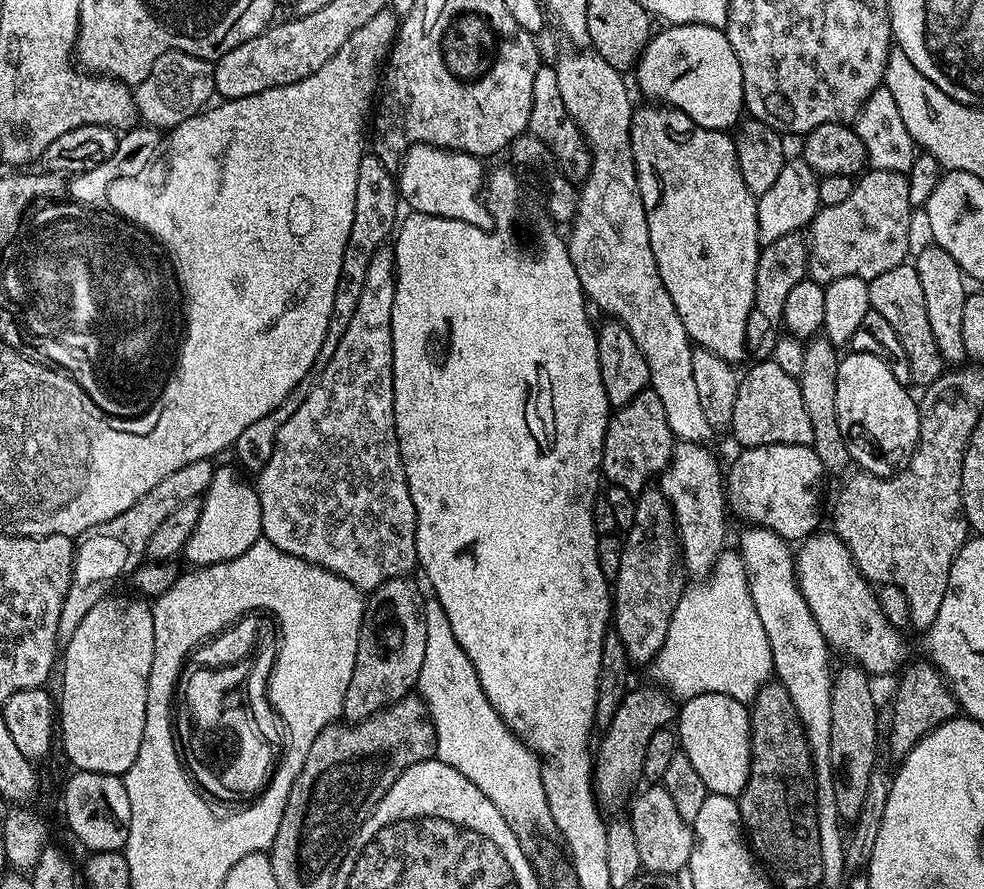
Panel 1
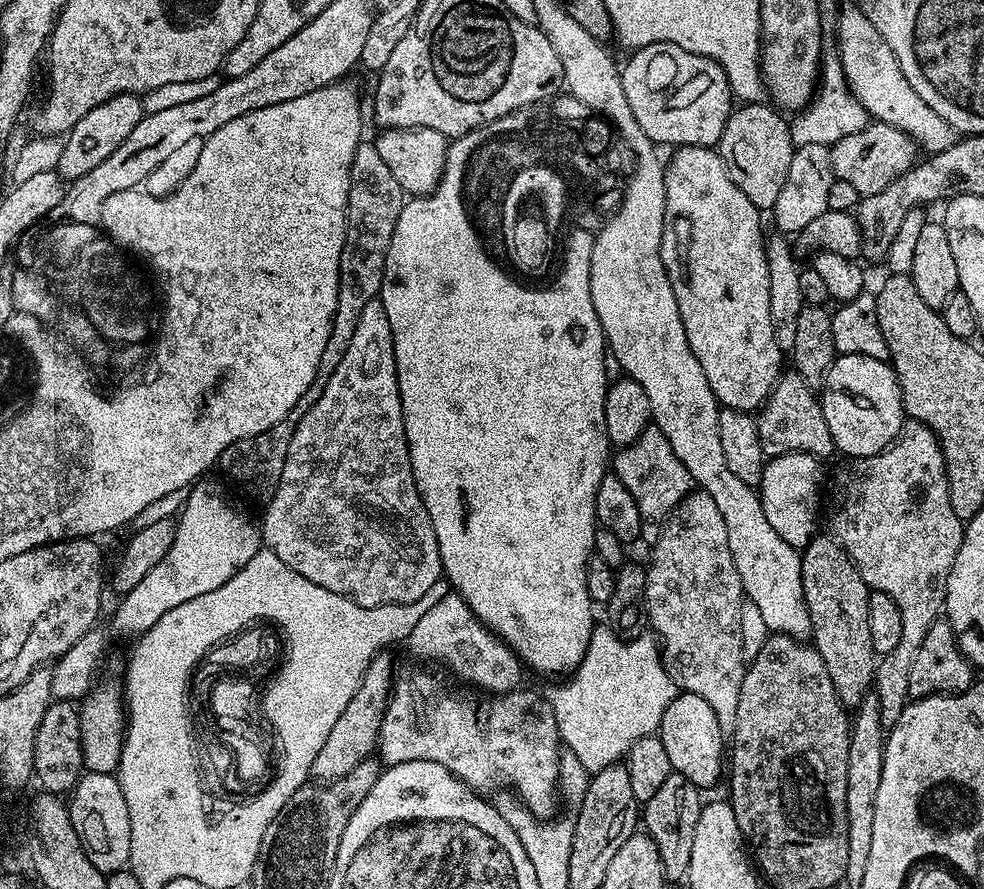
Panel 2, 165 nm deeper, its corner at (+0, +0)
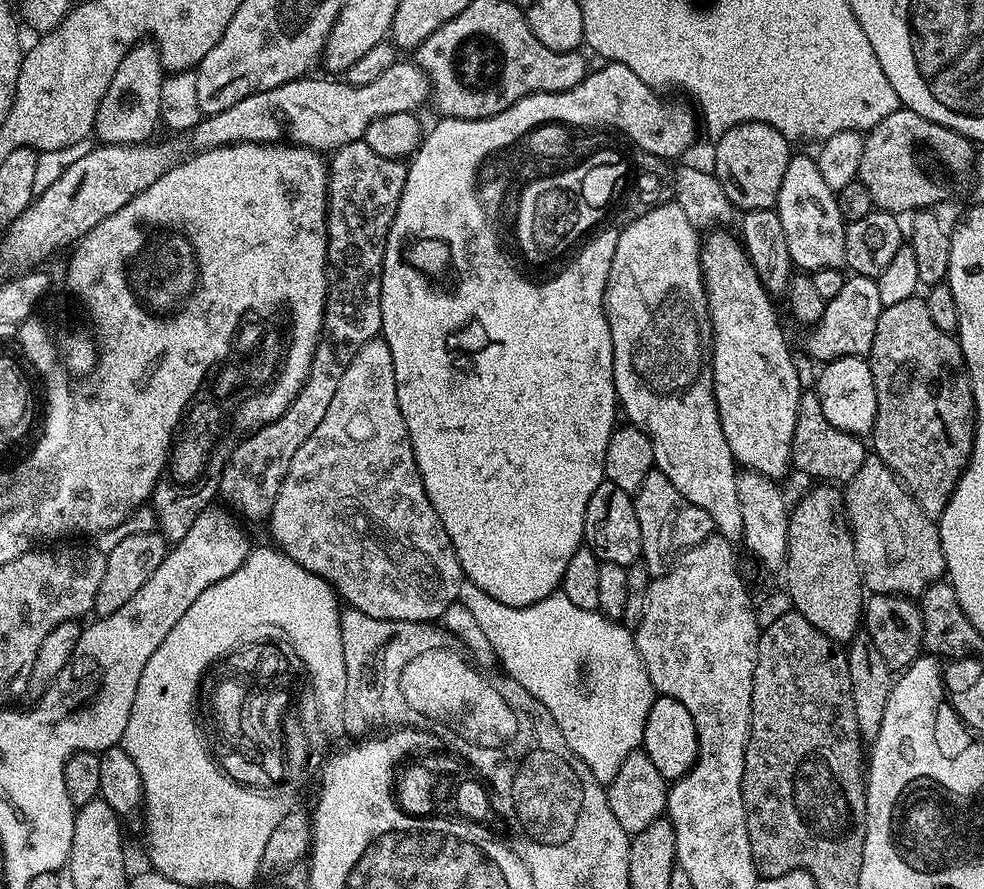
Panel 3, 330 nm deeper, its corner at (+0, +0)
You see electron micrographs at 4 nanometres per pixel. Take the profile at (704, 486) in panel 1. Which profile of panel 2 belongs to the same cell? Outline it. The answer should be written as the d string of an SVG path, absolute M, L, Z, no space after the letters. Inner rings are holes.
M693 490L688 493L688 497L681 502L676 511L672 513L670 522L665 523L660 529L660 536L656 543L651 545L652 561L647 561L648 577L646 578L646 590L644 591L644 606L648 609L648 623L660 645L660 657L664 659L664 668L670 674L670 678L676 683L680 692L698 694L698 698L703 698L714 710L718 718L718 726L725 734L731 733L734 726L734 718L738 714L738 694L742 694L742 678L746 661L744 658L744 643L742 642L742 622L740 621L740 611L746 602L742 578L738 578L738 566L734 566L734 558L730 554L730 538L726 535L726 522L722 514L718 511L718 506L714 503L714 498L706 494L703 490Z

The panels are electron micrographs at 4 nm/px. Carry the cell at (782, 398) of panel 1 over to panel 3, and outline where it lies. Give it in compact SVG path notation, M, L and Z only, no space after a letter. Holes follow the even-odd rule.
M801 391L798 418L794 422L791 467L813 476L816 482L847 482L854 478L854 474L858 474L858 470L862 470L865 458L865 441L859 436L838 430L838 426L830 426L826 414L822 414L822 402L816 397L815 391Z

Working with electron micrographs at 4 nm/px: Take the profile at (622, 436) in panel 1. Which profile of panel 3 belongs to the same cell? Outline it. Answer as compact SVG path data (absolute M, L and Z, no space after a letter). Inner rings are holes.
M653 470L646 474L642 486L634 493L634 510L638 514L638 530L642 530L640 555L648 567L649 577L664 576L672 566L672 561L688 548L698 546L706 537L713 535L714 525L710 514L694 502L682 498L678 490L666 478L666 474Z

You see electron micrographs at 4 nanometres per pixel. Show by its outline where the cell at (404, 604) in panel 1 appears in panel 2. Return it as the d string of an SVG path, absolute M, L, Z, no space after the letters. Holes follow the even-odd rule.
M380 651L366 666L366 674L350 702L346 702L346 710L334 722L330 735L326 738L322 750L318 750L318 758L314 758L314 766L311 775L320 782L331 782L350 774L358 762L369 759L377 751L380 727L388 700L392 696L394 683L394 671L392 672L392 660L387 651Z

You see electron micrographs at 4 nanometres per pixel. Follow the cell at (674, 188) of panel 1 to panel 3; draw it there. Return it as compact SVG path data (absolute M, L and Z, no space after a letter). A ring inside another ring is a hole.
M709 231L700 249L712 323L712 377L718 418L732 458L741 469L779 478L790 472L792 462L794 422L802 391L796 360L788 349L773 297L764 289L743 243L735 235L720 234Z

